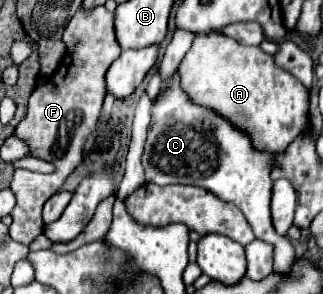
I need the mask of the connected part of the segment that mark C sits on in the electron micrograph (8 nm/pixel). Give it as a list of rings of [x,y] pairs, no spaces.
[[[173,73],[163,83],[157,101],[151,107],[151,127],[145,139],[141,163],[147,183],[197,185],[213,191],[219,199],[235,203],[253,227],[253,235],[273,245],[275,273],[289,275],[297,261],[295,247],[287,237],[279,235],[271,223],[273,155],[277,153],[257,149],[245,131],[229,123],[213,109],[195,105],[181,89],[179,73]]]

